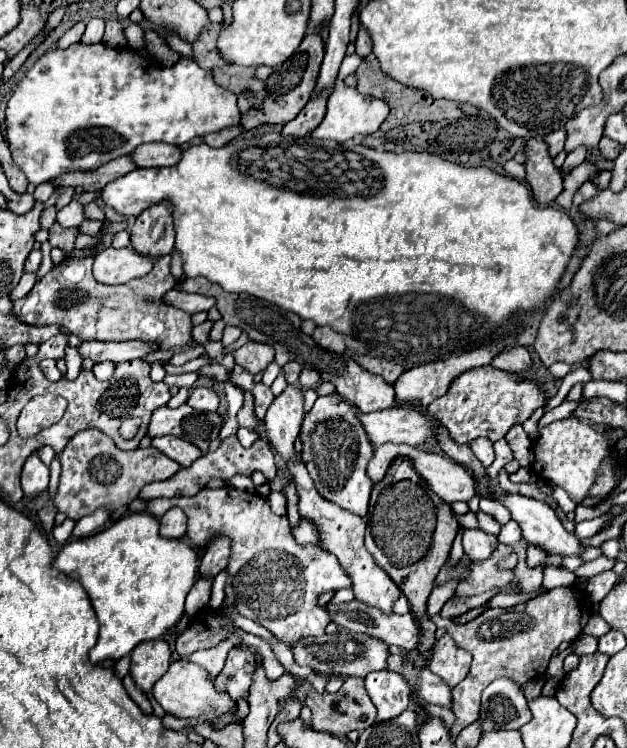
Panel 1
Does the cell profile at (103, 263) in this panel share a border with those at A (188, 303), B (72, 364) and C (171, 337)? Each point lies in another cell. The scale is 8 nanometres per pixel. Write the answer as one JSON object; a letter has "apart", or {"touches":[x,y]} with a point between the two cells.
{"A":"apart","B":"apart","C":{"touches":[120,283]}}

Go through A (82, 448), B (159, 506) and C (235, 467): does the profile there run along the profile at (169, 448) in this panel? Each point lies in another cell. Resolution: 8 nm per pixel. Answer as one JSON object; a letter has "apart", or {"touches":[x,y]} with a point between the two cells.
{"A":{"touches":[166,455]},"B":"apart","C":{"touches":[192,463]}}

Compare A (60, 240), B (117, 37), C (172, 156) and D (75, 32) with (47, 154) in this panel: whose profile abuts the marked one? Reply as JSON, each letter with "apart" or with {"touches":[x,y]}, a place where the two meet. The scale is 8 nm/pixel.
{"A":"apart","B":{"touches":[113,46]},"C":{"touches":[151,142]},"D":{"touches":[67,47]}}

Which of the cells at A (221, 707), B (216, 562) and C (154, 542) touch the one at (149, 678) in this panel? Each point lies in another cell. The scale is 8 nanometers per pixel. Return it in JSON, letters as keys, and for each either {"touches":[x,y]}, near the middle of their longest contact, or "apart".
{"A":{"touches":[161,676]},"B":"apart","C":{"touches":[144,641]}}

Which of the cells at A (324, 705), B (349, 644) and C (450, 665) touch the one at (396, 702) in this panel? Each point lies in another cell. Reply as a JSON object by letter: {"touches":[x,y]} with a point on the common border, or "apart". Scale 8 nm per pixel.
{"A":{"touches":[371,699]},"B":{"touches":[376,670]},"C":"apart"}

